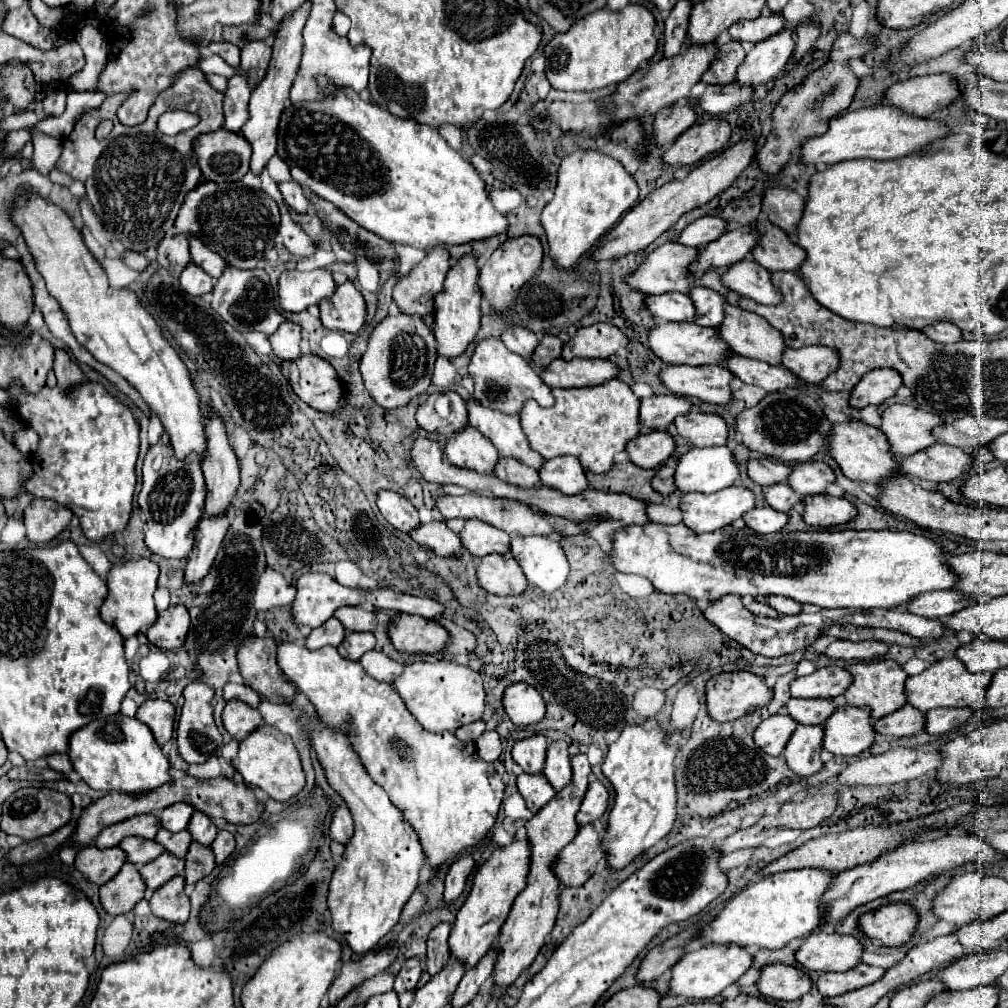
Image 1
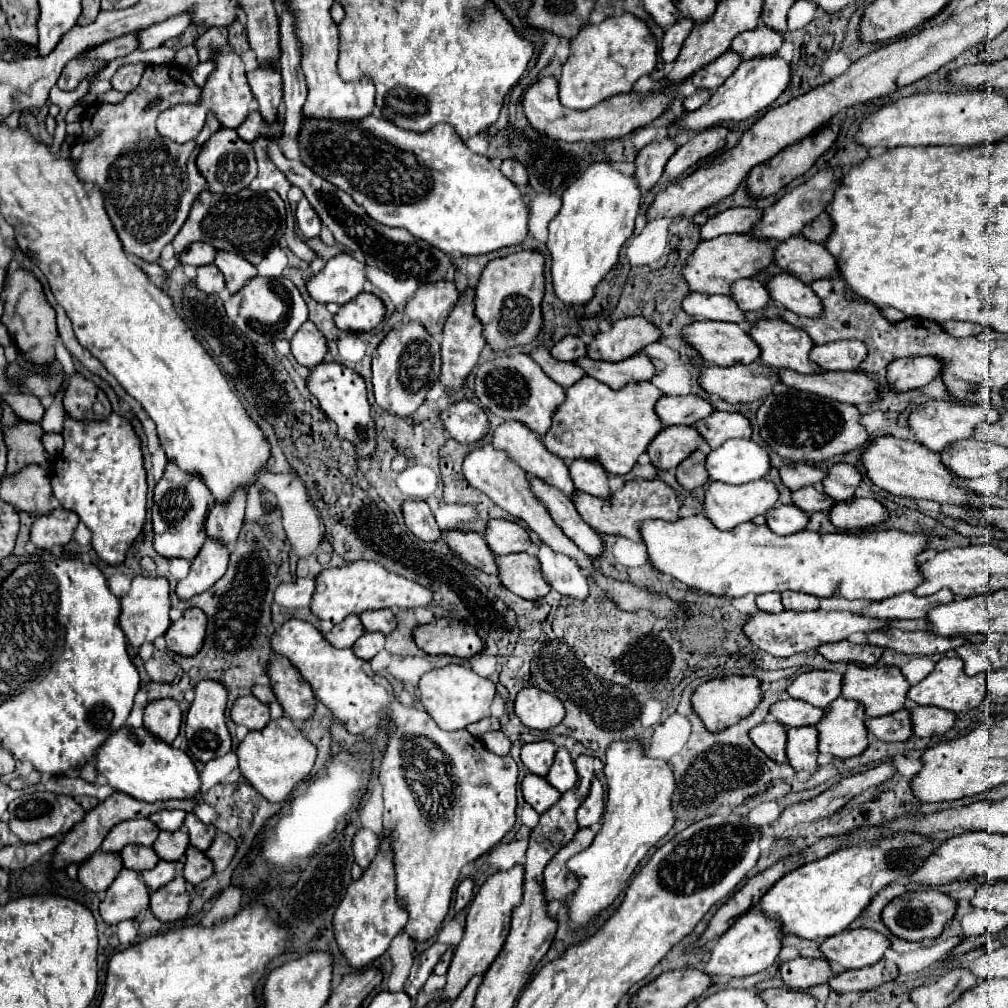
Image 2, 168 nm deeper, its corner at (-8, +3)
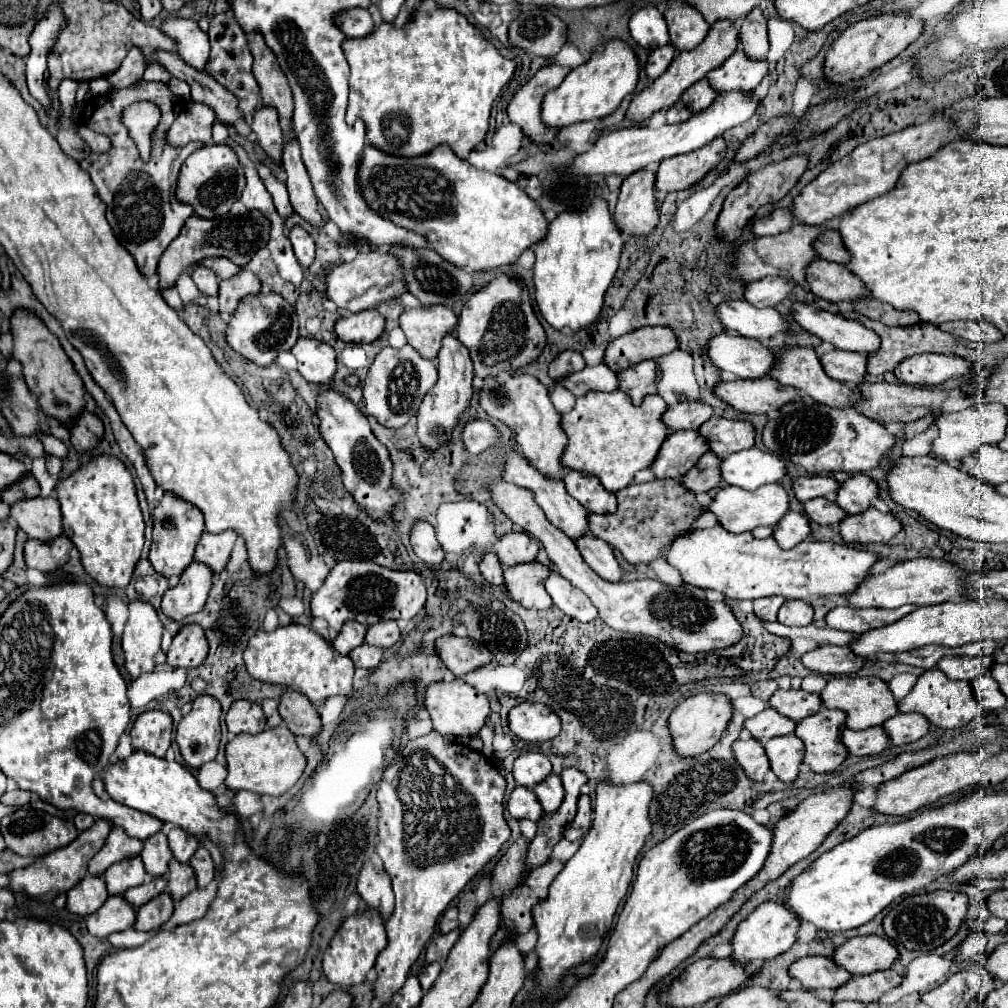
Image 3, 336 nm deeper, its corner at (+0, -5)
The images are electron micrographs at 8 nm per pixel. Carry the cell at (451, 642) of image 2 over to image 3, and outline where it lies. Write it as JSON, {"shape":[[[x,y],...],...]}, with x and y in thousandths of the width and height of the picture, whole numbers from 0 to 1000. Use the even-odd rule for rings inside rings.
{"shape":[[[442,630],[433,636],[433,644],[440,660],[452,670],[458,672],[470,664],[476,664],[488,656],[488,648],[470,634],[458,634],[452,630]]]}

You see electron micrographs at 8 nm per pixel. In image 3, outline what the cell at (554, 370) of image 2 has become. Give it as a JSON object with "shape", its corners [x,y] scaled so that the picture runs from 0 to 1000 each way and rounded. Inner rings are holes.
{"shape":[[[603,362],[579,364],[577,368],[567,370],[565,374],[560,374],[558,378],[554,378],[554,382],[560,382],[571,394],[581,392],[583,388],[611,388],[613,386],[613,370],[609,370]]]}

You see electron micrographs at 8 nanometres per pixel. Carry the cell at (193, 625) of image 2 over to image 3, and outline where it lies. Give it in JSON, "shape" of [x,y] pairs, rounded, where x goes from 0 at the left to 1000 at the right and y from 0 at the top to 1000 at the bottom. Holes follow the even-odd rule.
{"shape":[[[183,620],[179,628],[171,634],[167,646],[167,660],[169,662],[198,662],[206,648],[206,636],[200,628],[198,620]]]}

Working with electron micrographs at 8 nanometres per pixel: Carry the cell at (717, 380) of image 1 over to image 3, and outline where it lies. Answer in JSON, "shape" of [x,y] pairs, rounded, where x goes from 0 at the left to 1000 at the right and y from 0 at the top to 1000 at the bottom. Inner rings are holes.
{"shape":[[[766,374],[716,378],[710,386],[712,394],[736,410],[772,408],[776,402],[792,396],[788,384],[780,384]]]}

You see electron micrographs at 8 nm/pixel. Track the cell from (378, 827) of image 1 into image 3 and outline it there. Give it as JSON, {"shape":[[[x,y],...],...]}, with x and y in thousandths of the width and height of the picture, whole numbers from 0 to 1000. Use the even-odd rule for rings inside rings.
{"shape":[[[363,902],[361,906],[351,906],[349,910],[345,910],[339,918],[339,926],[335,924],[331,928],[331,932],[327,934],[325,941],[321,943],[321,967],[327,975],[343,981],[349,977],[357,977],[363,973],[365,963],[371,959],[373,947],[383,939],[383,922],[381,922],[381,914],[379,910],[371,904],[371,902]]]}

